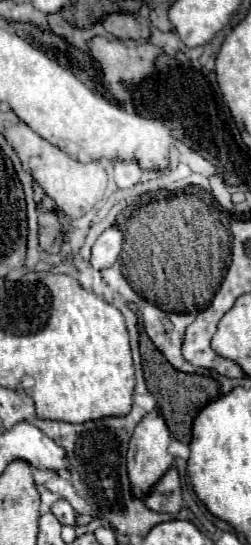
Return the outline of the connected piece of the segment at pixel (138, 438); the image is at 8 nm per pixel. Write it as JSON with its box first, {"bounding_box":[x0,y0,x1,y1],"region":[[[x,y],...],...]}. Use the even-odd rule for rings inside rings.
{"bounding_box":[128,410,174,498],"region":[[[156,410],[148,412],[136,426],[130,438],[130,446],[128,446],[128,476],[132,482],[132,492],[136,496],[142,498],[144,494],[148,494],[152,486],[162,478],[162,474],[174,464],[174,456],[168,452],[170,442],[172,442],[170,430],[166,428],[164,418]]]}

